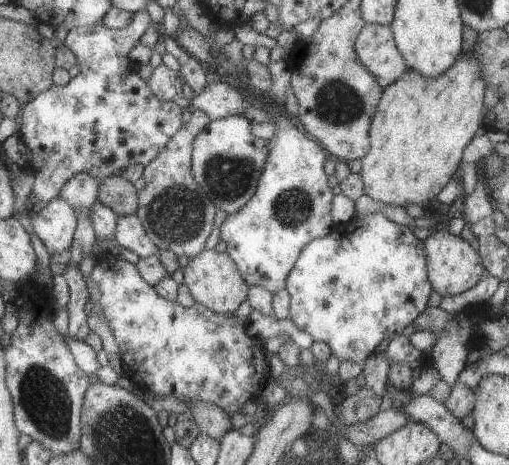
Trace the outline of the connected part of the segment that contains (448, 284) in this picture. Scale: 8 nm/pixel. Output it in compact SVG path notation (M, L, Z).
M434 229L423 241L426 258L426 271L432 289L440 297L456 295L478 283L484 273L480 254L462 237L450 234L446 229Z

